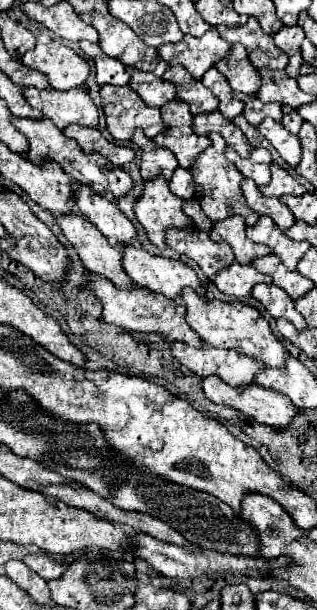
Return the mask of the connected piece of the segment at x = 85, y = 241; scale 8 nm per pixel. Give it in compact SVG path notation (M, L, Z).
M81 213L57 215L57 225L77 251L87 271L111 279L119 289L131 287L133 281L121 267L121 249L111 247L103 233L99 233L99 229L95 229L87 217L81 217Z

